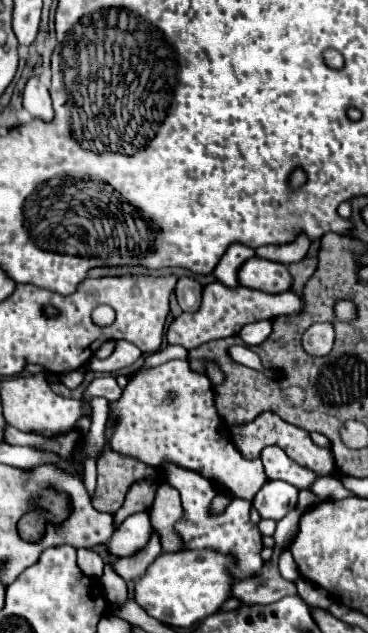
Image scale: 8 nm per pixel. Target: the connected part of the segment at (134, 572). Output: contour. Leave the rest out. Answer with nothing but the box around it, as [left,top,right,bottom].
[114,534,162,582]

